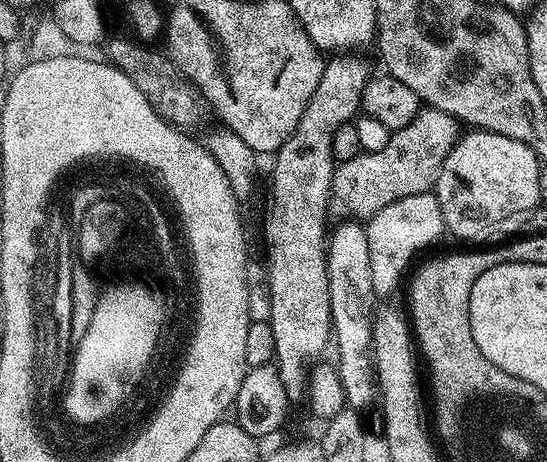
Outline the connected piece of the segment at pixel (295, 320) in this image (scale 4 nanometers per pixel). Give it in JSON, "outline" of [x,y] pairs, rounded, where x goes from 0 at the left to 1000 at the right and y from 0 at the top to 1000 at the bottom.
{"outline":[[[651,119],[609,121],[598,134],[589,154],[589,171],[581,171],[581,190],[574,206],[567,206],[567,223],[559,223],[559,240],[552,240],[552,258],[545,258],[545,275],[516,310],[516,318],[501,333],[505,351],[497,357],[497,403],[490,409],[490,446],[483,452],[483,530],[490,537],[490,677],[488,693],[497,699],[501,716],[501,751],[505,753],[505,779],[501,784],[506,803],[516,812],[516,829],[523,838],[528,861],[541,864],[541,857],[554,853],[563,840],[565,810],[574,792],[587,779],[592,753],[601,753],[607,729],[607,684],[603,682],[603,621],[600,619],[600,589],[596,569],[600,567],[600,517],[603,511],[603,485],[600,487],[600,433],[609,433],[611,411],[607,407],[607,381],[614,377],[616,351],[607,344],[607,312],[611,310],[611,284],[618,275],[638,268],[660,242],[665,223],[665,193],[676,173],[673,141],[669,134],[651,126]]]}

